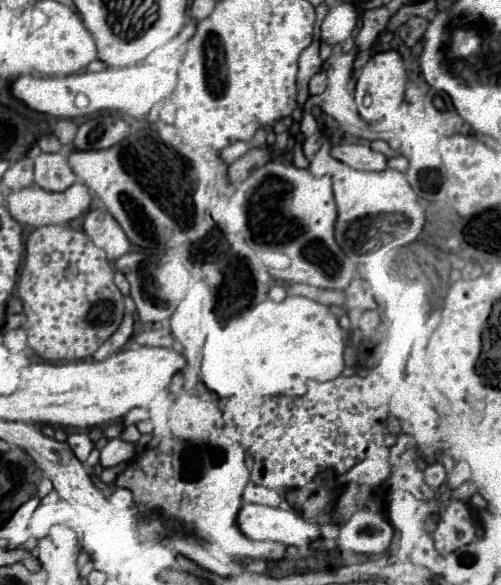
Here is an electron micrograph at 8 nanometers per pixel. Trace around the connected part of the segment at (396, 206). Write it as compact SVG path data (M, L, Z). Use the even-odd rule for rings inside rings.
M330 145L320 147L320 151L310 161L308 171L312 175L318 175L318 173L330 173L332 175L332 189L334 189L334 199L336 199L336 207L338 207L336 233L340 237L340 243L342 243L342 231L346 231L348 223L354 219L374 215L374 213L382 213L382 211L418 211L420 209L418 195L408 185L404 173L394 171L394 169L386 169L380 173L368 173L368 171L352 169L350 165L344 165L342 161L336 161L330 155Z

